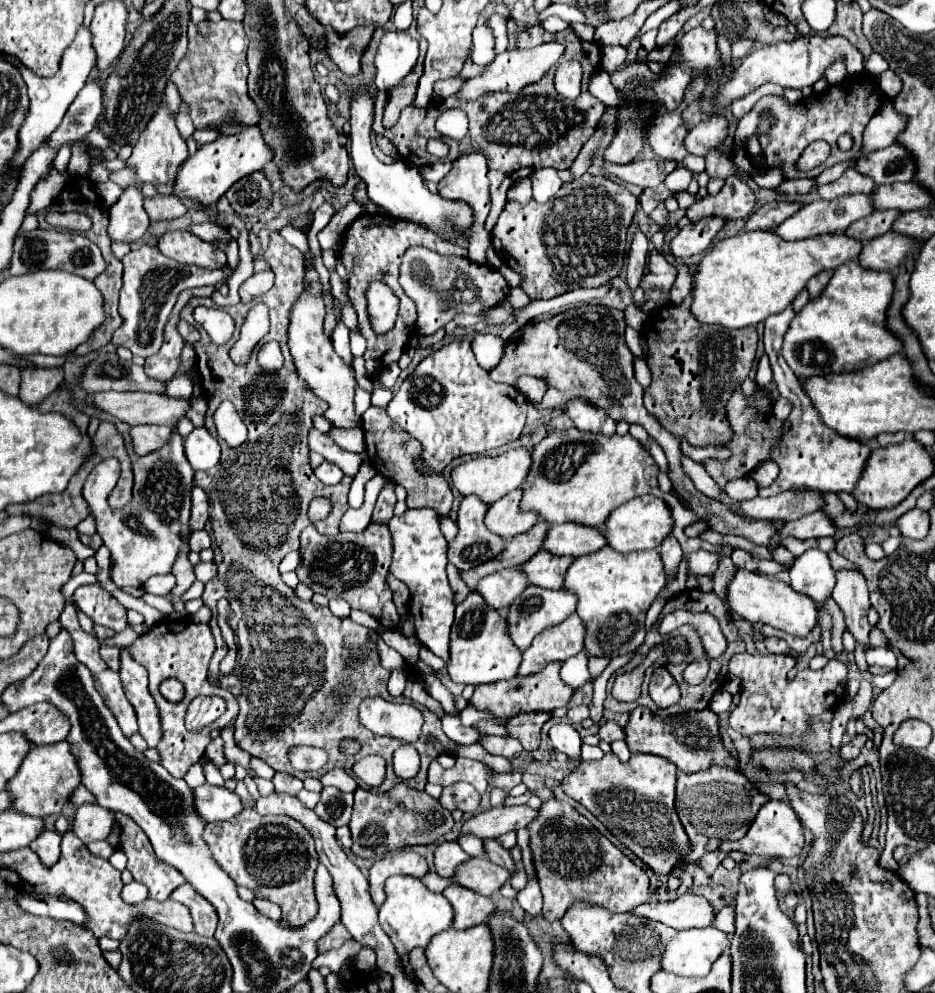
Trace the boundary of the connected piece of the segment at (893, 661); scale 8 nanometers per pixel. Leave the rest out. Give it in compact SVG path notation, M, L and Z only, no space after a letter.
M889 647L870 649L865 652L869 665L888 667L891 670L897 668L897 657Z

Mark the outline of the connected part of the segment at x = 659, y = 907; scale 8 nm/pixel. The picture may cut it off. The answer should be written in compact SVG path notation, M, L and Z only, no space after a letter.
M684 894L674 902L646 902L636 906L632 914L672 926L676 930L706 928L714 920L710 902L696 894Z

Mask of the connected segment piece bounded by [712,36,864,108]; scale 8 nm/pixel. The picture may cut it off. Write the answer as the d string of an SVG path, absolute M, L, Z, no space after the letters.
M798 36L792 42L778 42L778 44L770 44L770 46L760 46L754 52L750 52L742 64L732 72L730 80L722 86L718 86L714 98L714 106L726 108L730 106L734 100L744 98L744 94L754 92L758 86L762 84L778 84L782 88L796 88L802 90L804 86L812 86L814 82L818 82L824 76L824 70L838 58L838 56L846 56L846 68L848 74L862 74L864 64L862 64L862 54L844 38L844 36Z

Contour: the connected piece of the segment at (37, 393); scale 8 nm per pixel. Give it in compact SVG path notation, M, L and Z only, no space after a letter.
M30 368L22 370L22 382L20 382L20 394L18 398L26 402L28 406L36 408L52 390L60 386L64 380L62 368Z

